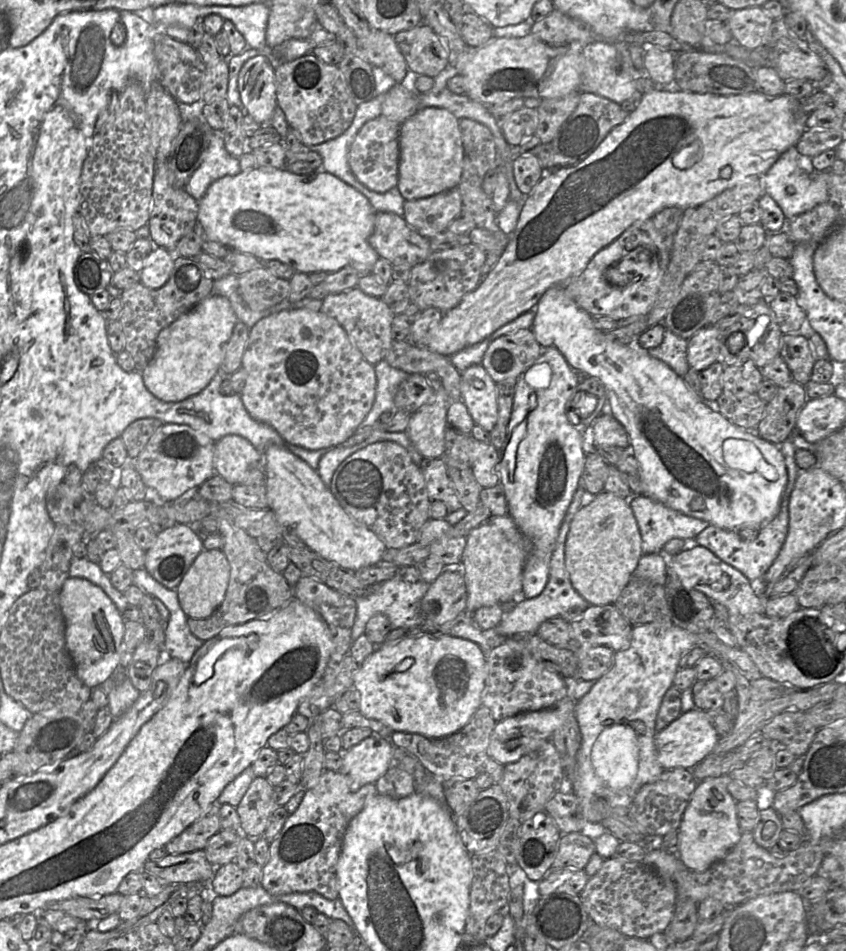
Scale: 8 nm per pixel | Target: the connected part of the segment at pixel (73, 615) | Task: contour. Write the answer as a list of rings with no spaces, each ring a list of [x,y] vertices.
[[[67,578],[61,588],[59,601],[65,621],[66,648],[76,674],[86,686],[95,688],[111,678],[120,665],[125,620],[105,592],[83,578]]]

